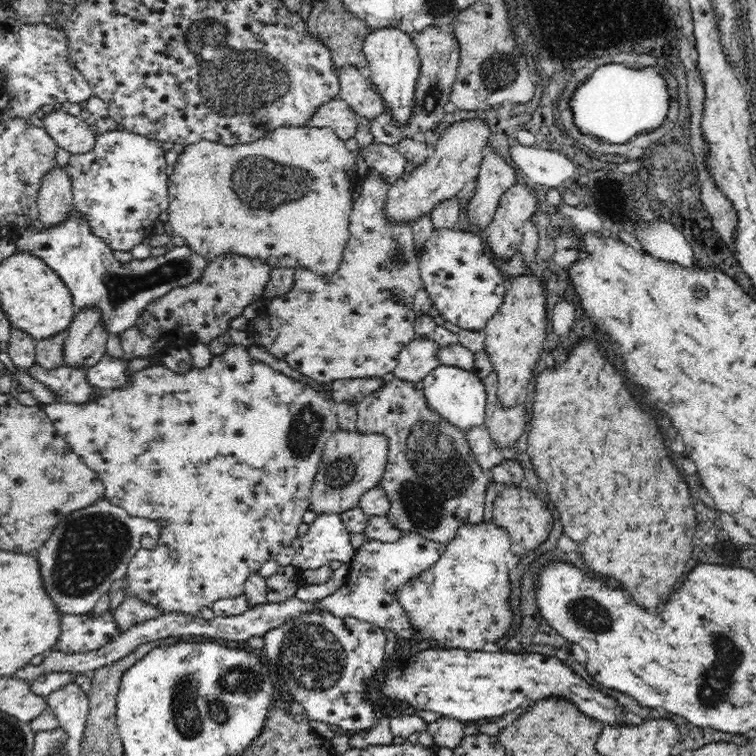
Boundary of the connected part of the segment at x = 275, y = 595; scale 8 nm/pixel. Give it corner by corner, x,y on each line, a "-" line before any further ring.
294,565
279,566
276,574
266,579
266,598
270,603
281,603
294,597
296,590
303,584
300,571

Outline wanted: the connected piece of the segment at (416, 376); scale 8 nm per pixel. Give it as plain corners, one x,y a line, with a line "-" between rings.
417,337
415,340
412,340
399,352
397,365
393,369
394,377
411,383
422,380
429,372
441,365
437,355
439,349
440,346
429,337

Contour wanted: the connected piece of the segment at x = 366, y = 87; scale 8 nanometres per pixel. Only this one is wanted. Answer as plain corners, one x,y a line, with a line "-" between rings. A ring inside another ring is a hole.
346,65
339,69
340,98
361,117
375,119
383,110
380,95
373,90
370,79
360,69

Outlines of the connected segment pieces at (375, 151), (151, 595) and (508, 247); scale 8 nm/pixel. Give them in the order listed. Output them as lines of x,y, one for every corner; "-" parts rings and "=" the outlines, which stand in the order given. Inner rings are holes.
371,143
361,150
369,168
376,169
391,181
401,177
409,166
395,145
=
231,344
224,352
219,355
214,355
210,364
206,368
196,368
192,367
189,371
184,373
174,373
166,365
154,364
144,370
135,372
131,376
130,381
126,381
121,388
109,390
103,397
100,397
96,402
88,402
85,404
71,404
71,403
54,403
42,406
43,410
47,413
48,418
52,421
54,428
62,435
66,442
68,442
70,448
76,453
79,454
83,461
99,476
100,480
105,486
105,493
103,498
108,499
113,505
123,508
130,516
136,516
144,519
158,520
162,519
165,521
165,524
160,528
160,537
157,541
156,548
152,550
141,549
136,551
136,554
128,562
128,568
125,573
125,592
126,596
138,598
141,602
144,602
145,606
154,606
162,614
184,614
184,616
189,616
189,618
200,618
200,610
202,608
211,608
211,606
218,602
220,599
234,599
235,596
240,596
243,594
243,588
247,580
255,574
256,571
260,570
260,567
264,563
268,563
270,560
275,560
277,554
280,554
280,551
285,546
290,546
292,540
296,538
298,532
298,526
302,524
302,516
304,512
308,510
308,497
311,495
311,486
312,480
315,479
316,472
319,471
320,466
320,456
323,455
324,447
327,444
327,440
332,438
332,433
330,431
331,426
337,423
336,413
333,412
332,402
326,401
325,398
312,387
302,381
297,381
292,377
286,376
284,373
278,372
276,369
273,369
268,363
263,363
258,359
252,358
247,349
242,345
-
230,454
236,458
234,462
230,462
=
516,184
503,195
494,218
487,226
487,246
500,261
510,260
524,238
524,222
528,222
538,208
532,188

